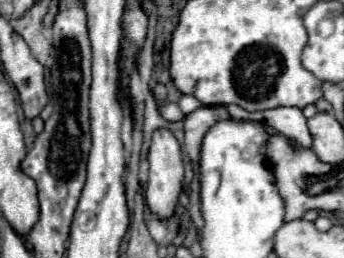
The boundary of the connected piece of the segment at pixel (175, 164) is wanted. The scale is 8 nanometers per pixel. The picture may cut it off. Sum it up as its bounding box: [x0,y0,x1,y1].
[145,129,183,219]

